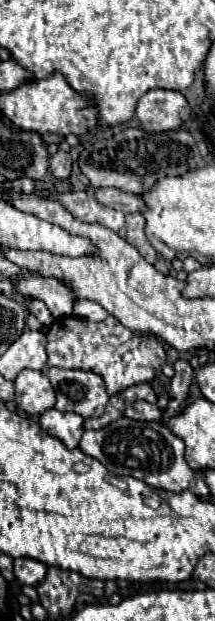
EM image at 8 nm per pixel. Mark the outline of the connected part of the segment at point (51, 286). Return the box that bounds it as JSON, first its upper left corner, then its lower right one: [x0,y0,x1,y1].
[16,272,76,318]

